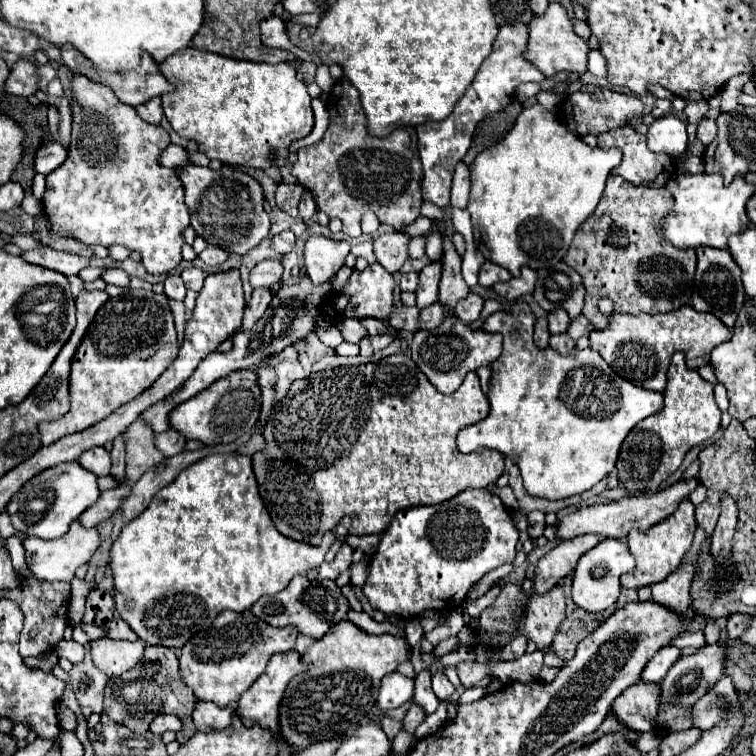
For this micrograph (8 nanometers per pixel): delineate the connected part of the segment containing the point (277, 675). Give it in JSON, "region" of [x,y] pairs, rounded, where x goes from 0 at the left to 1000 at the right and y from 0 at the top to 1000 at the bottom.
{"region":[[[392,861],[360,866],[357,874],[354,874],[354,885],[336,901],[336,906],[315,927],[315,948],[320,951],[320,956],[331,962],[331,959],[336,959],[341,954],[344,962],[354,962],[362,972],[368,972],[368,967],[370,967],[370,962],[368,962],[370,925],[373,925],[376,911],[384,903],[384,898],[392,896],[394,890],[399,890],[399,888],[405,888],[405,880],[397,874],[397,866]]]}

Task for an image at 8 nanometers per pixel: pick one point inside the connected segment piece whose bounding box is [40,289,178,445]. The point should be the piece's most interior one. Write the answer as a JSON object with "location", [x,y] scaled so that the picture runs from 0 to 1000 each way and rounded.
{"location":[175,448]}

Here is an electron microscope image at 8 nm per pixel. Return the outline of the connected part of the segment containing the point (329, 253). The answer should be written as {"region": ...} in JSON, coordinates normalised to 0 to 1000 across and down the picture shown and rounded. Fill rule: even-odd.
{"region":[[[413,311],[402,329],[402,353],[415,377],[431,374],[455,351],[463,324],[458,319],[442,319],[426,311]]]}

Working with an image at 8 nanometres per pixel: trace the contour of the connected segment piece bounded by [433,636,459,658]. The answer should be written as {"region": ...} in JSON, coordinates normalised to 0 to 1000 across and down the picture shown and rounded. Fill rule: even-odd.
{"region":[[[604,841],[601,843],[594,843],[593,845],[585,848],[582,852],[579,852],[575,858],[573,865],[578,869],[582,870],[598,861],[601,861],[607,852],[607,847]]]}

